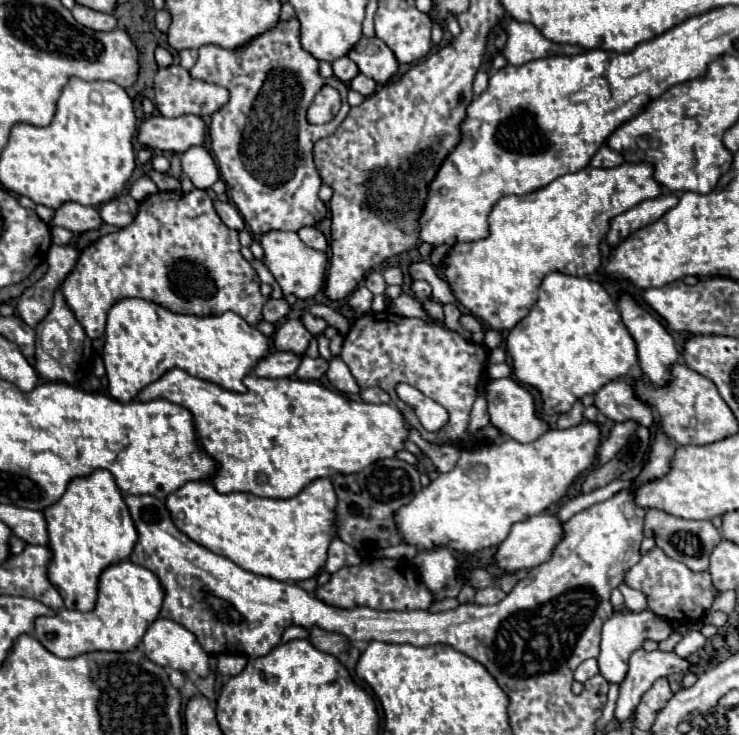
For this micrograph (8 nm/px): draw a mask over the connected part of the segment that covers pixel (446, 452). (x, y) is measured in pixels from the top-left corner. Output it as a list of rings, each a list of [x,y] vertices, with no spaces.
[[[407,425],[407,429],[409,429],[409,441],[413,441],[413,443],[423,451],[423,453],[427,453],[427,455],[431,457],[433,465],[435,465],[439,471],[449,471],[449,469],[457,463],[461,449],[451,447],[451,445],[437,447],[437,445],[433,445],[433,443],[425,441],[425,439],[419,435],[419,431],[417,431],[415,427]]]

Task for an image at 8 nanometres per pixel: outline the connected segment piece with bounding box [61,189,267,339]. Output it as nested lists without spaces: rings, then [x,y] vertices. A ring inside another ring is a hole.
[[[195,189],[187,195],[159,191],[141,201],[131,225],[81,251],[75,269],[61,285],[61,293],[91,339],[103,337],[105,315],[123,297],[141,297],[189,315],[233,311],[249,325],[257,325],[267,297],[261,295],[259,275],[239,249],[237,231],[219,219],[205,191]]]

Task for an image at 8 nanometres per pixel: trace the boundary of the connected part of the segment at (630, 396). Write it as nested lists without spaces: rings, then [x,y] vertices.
[[[633,379],[611,381],[595,393],[595,407],[611,421],[637,421],[639,425],[651,427],[655,417],[653,409],[641,403],[633,391]]]

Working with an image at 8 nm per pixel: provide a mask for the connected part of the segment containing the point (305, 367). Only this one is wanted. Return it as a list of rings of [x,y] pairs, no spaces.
[[[303,357],[299,369],[297,369],[297,377],[299,379],[309,379],[309,381],[317,381],[325,375],[329,363],[323,359],[323,357],[317,357],[317,359],[311,359],[311,357]]]

